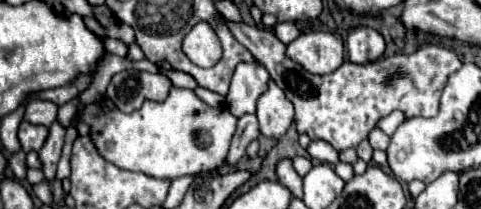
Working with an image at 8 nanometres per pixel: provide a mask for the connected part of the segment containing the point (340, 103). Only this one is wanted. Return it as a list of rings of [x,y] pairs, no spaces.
[[[227,22],[227,24],[233,32],[233,36],[253,54],[253,58],[257,58],[257,62],[261,62],[269,70],[269,76],[277,82],[277,86],[281,86],[285,90],[287,98],[293,102],[297,132],[307,134],[311,140],[327,140],[337,152],[343,152],[347,148],[357,148],[357,144],[361,140],[367,140],[367,134],[377,124],[377,120],[391,114],[393,110],[401,110],[405,114],[405,118],[437,114],[441,90],[443,90],[449,74],[453,74],[457,68],[463,66],[463,62],[457,58],[455,52],[451,52],[443,46],[427,44],[427,46],[417,48],[413,54],[393,54],[393,56],[385,56],[381,60],[369,62],[365,66],[353,64],[353,62],[343,62],[335,72],[319,76],[319,74],[307,72],[303,66],[299,66],[295,60],[291,60],[285,54],[285,44],[273,34],[273,30],[253,28],[245,22],[241,22],[241,24]]]

